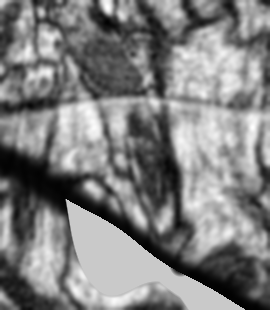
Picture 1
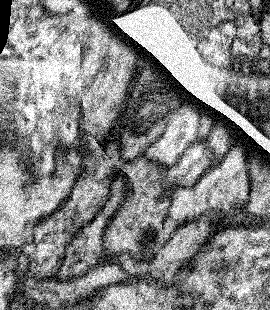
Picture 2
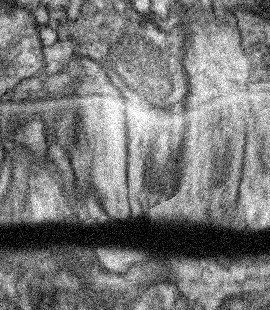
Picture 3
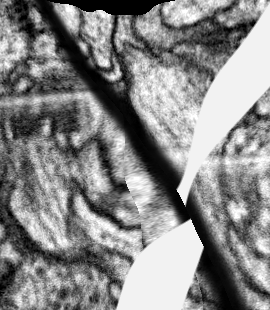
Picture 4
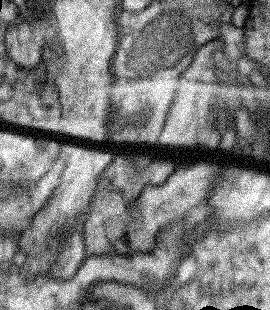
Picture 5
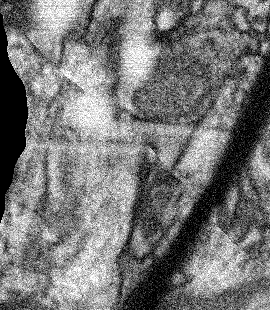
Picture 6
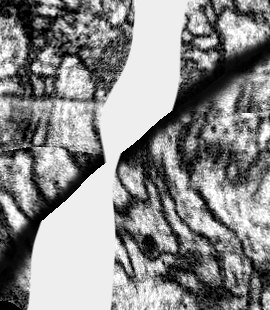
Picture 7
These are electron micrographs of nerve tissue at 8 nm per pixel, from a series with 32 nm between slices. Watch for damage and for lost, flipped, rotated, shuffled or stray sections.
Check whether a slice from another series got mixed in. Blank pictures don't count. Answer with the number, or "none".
none

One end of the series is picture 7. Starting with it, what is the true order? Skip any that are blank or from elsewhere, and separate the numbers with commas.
7, 2, 4, 5, 3, 6, 1

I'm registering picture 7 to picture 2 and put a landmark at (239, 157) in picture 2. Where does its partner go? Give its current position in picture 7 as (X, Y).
(14, 218)

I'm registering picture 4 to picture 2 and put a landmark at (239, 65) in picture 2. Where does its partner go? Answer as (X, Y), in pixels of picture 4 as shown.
(53, 82)

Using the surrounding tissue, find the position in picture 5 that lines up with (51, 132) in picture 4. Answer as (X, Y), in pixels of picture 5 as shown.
(237, 128)

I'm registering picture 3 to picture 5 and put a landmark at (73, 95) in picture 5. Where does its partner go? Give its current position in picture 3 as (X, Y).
(234, 72)

